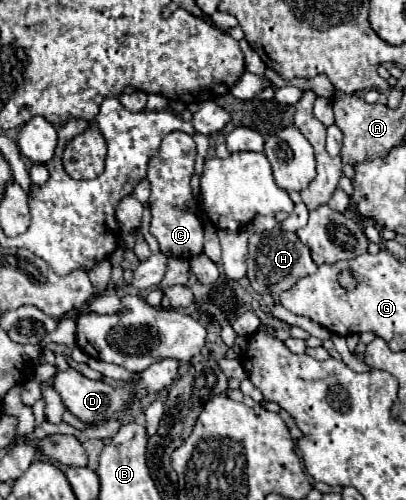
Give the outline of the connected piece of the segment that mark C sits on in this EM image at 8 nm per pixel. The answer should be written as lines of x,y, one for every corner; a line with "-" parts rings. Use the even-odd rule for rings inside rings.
171,132
163,138
157,156
149,162
147,178
151,182
151,234
159,242
159,250
165,256
177,256
189,260
203,252
203,222
199,216
185,212
185,206
195,198
191,194
189,178
195,172
195,142
185,132

